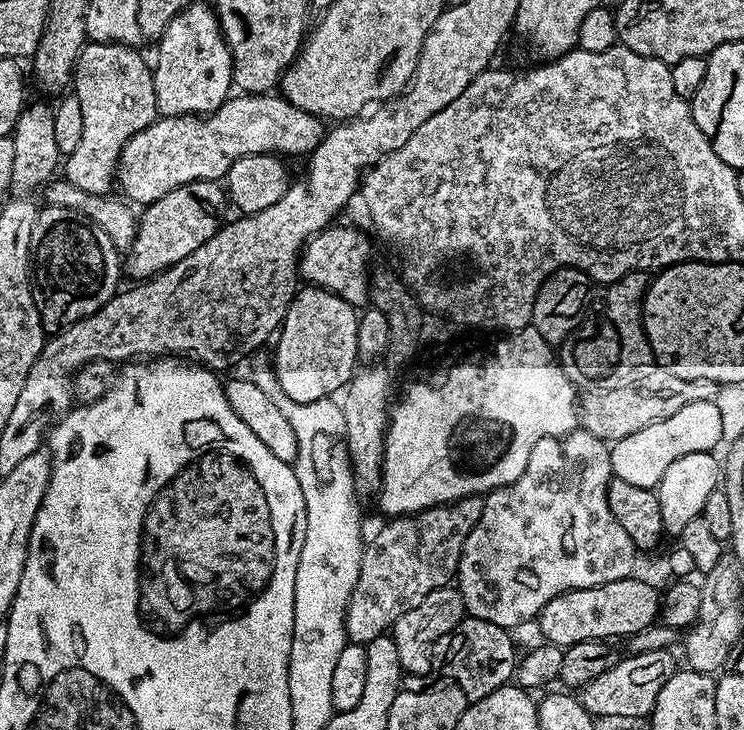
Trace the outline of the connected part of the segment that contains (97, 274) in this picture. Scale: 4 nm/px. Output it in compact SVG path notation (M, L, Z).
M48 206L37 215L34 234L30 234L30 254L32 293L45 333L62 332L71 324L102 310L121 287L121 253L91 218L72 209Z

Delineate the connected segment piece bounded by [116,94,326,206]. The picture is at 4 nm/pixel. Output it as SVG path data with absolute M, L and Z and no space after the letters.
M236 94L225 100L222 106L218 106L218 110L209 112L207 116L160 116L153 124L146 126L146 130L134 134L134 138L126 142L120 155L120 163L116 170L118 188L125 192L121 193L133 205L147 206L162 198L162 194L178 186L186 186L190 182L223 181L227 177L230 166L238 158L265 154L279 154L284 158L307 157L318 147L325 131L326 124L321 117L296 108L285 100L283 95Z

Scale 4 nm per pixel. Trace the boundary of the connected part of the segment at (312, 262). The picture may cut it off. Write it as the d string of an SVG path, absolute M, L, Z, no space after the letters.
M329 226L313 236L300 253L298 272L309 285L325 288L335 296L342 297L347 304L360 306L368 300L369 273L364 272L368 260L368 240L356 228L336 228Z

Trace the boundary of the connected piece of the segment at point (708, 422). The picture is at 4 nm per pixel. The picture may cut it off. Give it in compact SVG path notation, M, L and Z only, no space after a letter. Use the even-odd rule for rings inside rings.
M716 400L690 402L690 406L682 406L678 414L670 414L670 418L662 418L662 422L638 430L638 434L630 434L630 438L615 441L610 448L613 477L634 486L655 489L670 462L691 452L712 452L724 436L724 416L718 405Z

